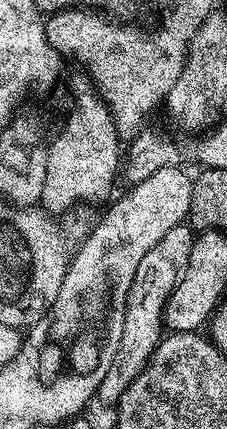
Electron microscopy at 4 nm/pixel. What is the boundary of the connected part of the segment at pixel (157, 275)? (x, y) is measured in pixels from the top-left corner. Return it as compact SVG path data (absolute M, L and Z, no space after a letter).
M183 224L172 228L172 232L165 234L160 244L155 244L153 248L148 248L148 252L144 252L144 260L140 260L136 276L132 280L132 288L128 292L118 350L110 367L104 372L104 378L100 380L97 401L118 403L122 399L122 394L132 384L132 380L136 380L138 373L148 365L154 355L154 349L164 337L166 301L174 291L174 285L178 283L192 252L195 237L195 231L191 230L189 225Z

